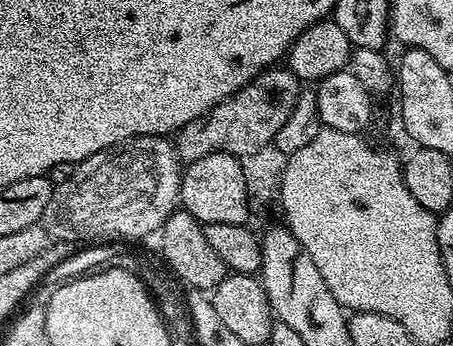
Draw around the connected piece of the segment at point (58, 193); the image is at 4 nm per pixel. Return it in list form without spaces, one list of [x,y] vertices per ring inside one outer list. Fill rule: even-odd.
[[[139,134],[77,162],[74,176],[54,187],[42,225],[55,241],[69,244],[155,235],[177,209],[181,173],[182,163],[167,137]]]

